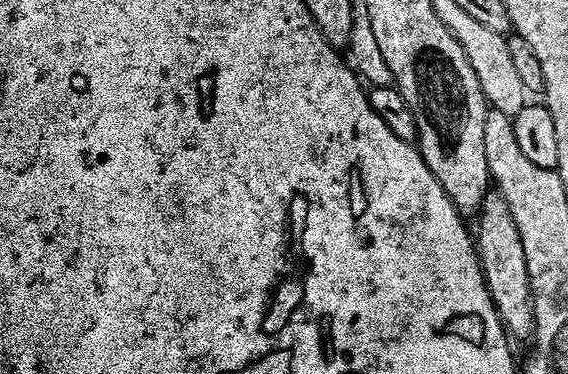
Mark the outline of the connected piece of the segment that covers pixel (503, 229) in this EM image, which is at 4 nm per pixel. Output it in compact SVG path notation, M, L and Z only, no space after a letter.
M489 191L482 200L476 220L476 253L480 256L486 288L490 292L492 303L496 305L500 323L513 339L531 339L536 329L536 321L530 272L526 272L526 251L522 248L522 236L518 236L518 224L514 224L514 216L510 216L510 204L506 204L506 200L497 191Z

